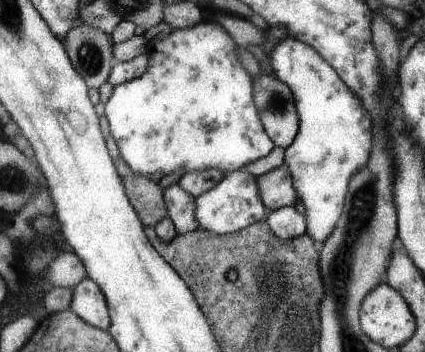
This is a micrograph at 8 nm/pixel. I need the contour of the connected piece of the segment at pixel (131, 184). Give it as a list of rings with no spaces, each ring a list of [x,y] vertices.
[[[118,157],[114,163],[125,180],[126,195],[136,209],[141,224],[154,227],[168,214],[162,187],[142,174],[135,174],[122,158]]]

